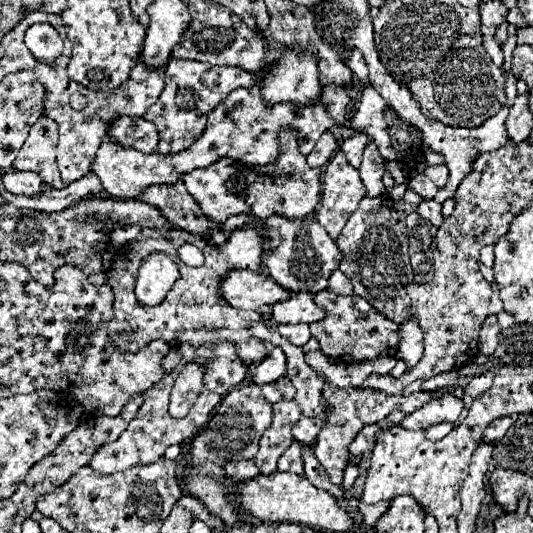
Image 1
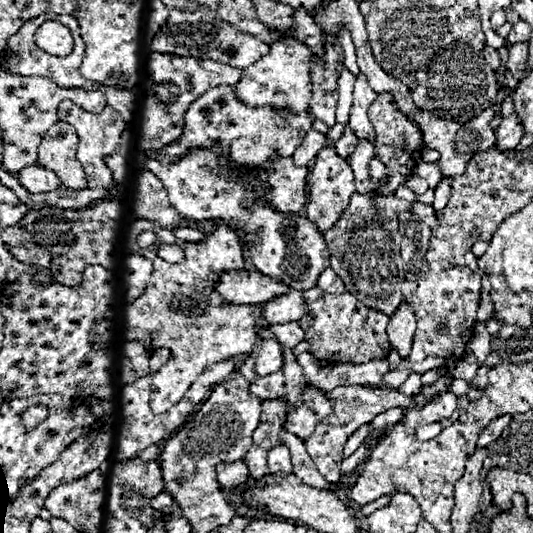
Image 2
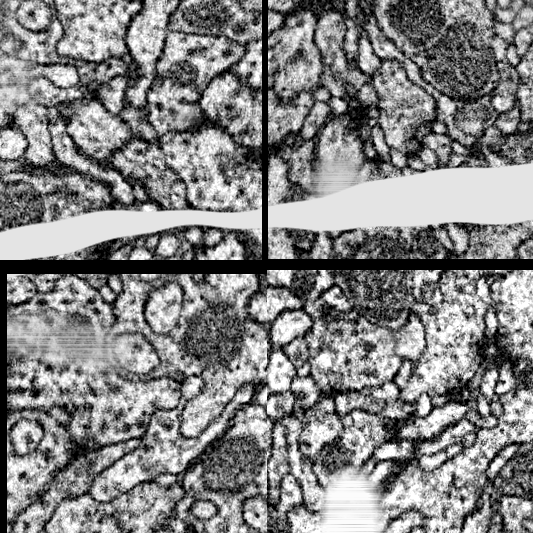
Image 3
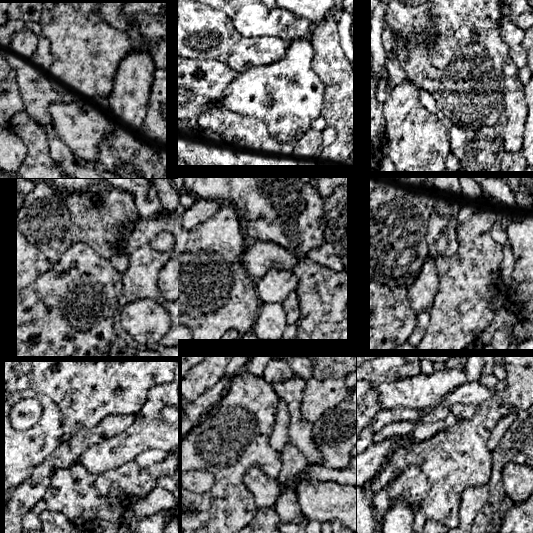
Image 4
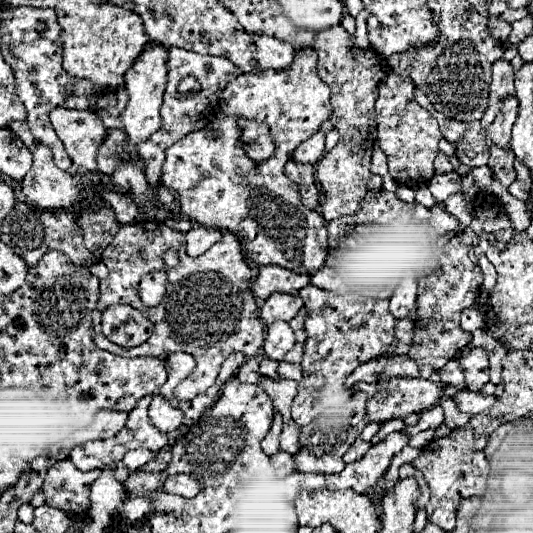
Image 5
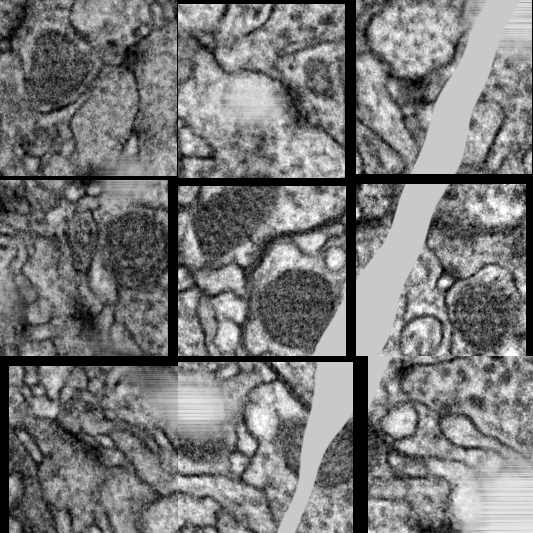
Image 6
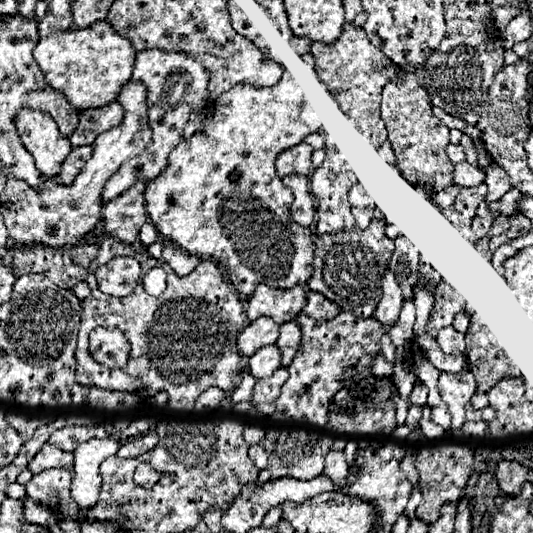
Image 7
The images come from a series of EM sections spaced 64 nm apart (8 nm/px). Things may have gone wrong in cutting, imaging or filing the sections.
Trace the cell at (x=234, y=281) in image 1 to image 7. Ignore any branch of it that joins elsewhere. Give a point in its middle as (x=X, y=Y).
(x=280, y=306)

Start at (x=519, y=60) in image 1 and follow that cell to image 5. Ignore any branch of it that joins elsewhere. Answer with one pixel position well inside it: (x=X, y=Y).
(x=532, y=48)

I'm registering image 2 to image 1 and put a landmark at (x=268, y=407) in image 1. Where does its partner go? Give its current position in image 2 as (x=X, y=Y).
(x=258, y=405)

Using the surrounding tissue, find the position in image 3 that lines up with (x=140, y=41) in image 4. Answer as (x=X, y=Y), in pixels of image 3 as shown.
(x=150, y=4)

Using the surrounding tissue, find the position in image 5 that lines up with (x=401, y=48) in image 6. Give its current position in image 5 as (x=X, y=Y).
(x=114, y=58)

